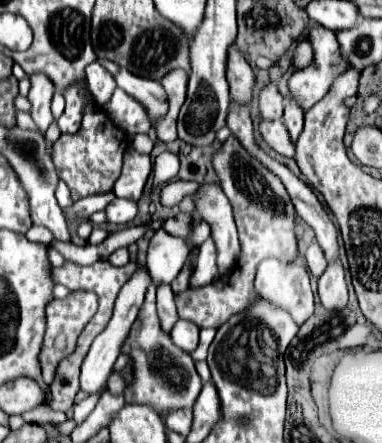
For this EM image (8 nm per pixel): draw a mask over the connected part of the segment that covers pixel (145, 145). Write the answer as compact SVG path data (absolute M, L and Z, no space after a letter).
M137 134L137 136L133 136L133 146L135 146L135 150L141 154L151 154L154 142L153 140L149 140L147 134Z

